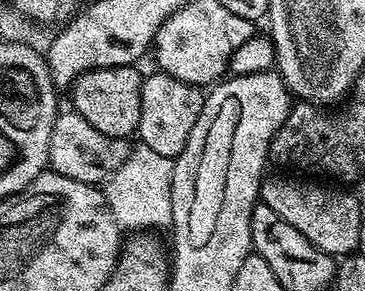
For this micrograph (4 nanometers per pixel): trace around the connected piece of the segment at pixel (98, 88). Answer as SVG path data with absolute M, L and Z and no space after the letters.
M136 66L131 67L108 67L107 69L95 69L83 73L77 78L71 88L73 94L72 110L83 117L94 129L99 129L107 137L119 137L120 139L129 139L136 132L139 125L139 97L141 96L142 72L137 72Z

